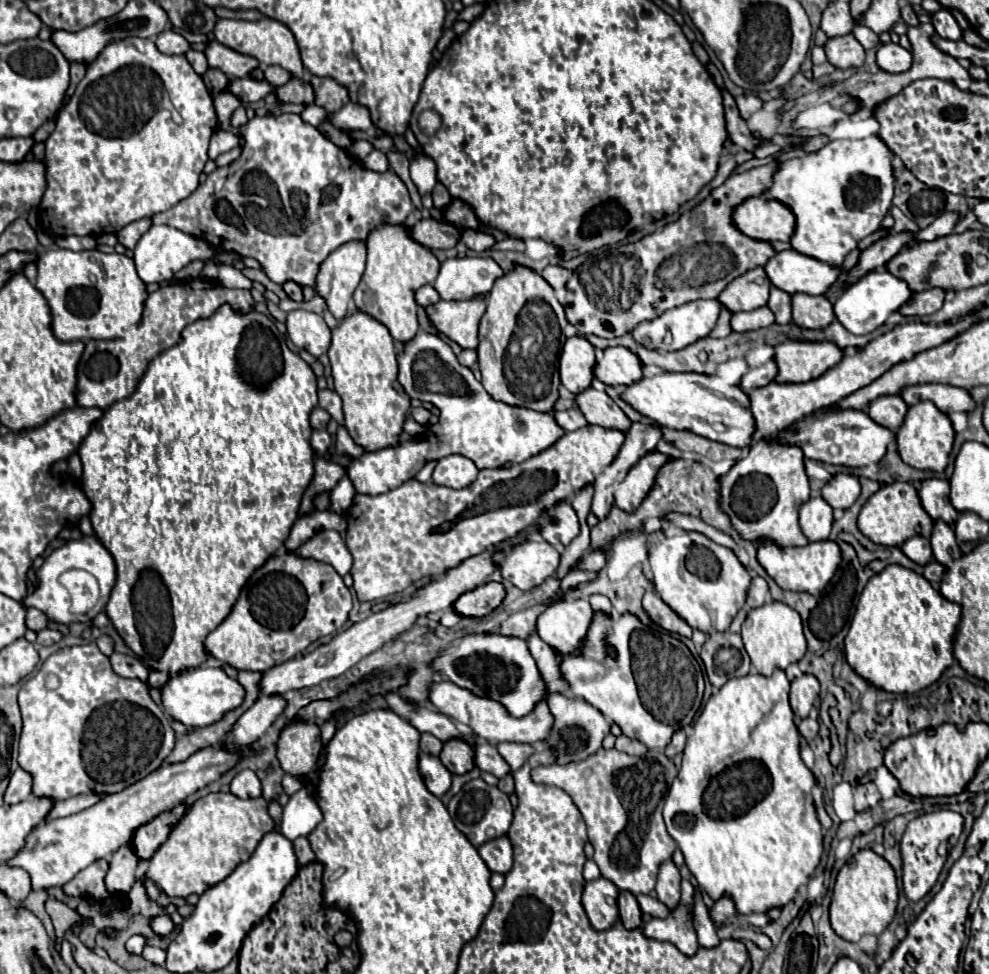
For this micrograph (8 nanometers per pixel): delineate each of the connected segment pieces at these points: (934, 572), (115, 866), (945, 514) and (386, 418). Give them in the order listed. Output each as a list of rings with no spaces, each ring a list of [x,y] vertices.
[[[932,560],[928,566],[924,566],[924,578],[928,578],[928,582],[932,582],[934,588],[938,588],[938,586],[940,586],[940,580],[942,580],[942,576],[944,576],[944,570],[946,570],[946,568],[944,568],[940,562]]]
[[[122,846],[110,860],[110,870],[106,874],[106,886],[112,894],[128,894],[136,880],[136,870],[140,866],[140,858],[136,856],[132,846]]]
[[[924,480],[922,488],[918,490],[920,500],[924,510],[934,518],[934,520],[944,520],[946,524],[954,526],[954,522],[958,520],[958,512],[954,510],[954,506],[948,502],[948,482],[946,480]]]
[[[354,312],[332,330],[328,358],[336,392],[342,398],[344,426],[352,440],[362,446],[364,452],[398,446],[410,410],[410,398],[398,382],[396,346],[388,328],[364,312]]]

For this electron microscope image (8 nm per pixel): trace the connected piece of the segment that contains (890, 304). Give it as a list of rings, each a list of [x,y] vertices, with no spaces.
[[[872,270],[840,292],[834,302],[834,314],[838,322],[852,334],[870,334],[878,326],[882,326],[892,312],[896,312],[904,302],[908,302],[910,296],[912,292],[906,282],[900,282],[900,278],[888,274],[886,270]]]

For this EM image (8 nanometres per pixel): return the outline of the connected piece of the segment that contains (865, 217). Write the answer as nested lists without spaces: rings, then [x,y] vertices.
[[[872,136],[864,140],[834,140],[816,154],[780,160],[780,168],[774,174],[774,184],[768,190],[768,198],[790,206],[796,214],[796,232],[790,240],[796,252],[816,258],[828,266],[842,266],[858,242],[878,230],[882,218],[888,214],[894,194],[894,174],[888,154],[890,150],[876,136]]]

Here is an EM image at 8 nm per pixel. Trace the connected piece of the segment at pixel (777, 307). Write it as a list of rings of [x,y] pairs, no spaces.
[[[772,288],[770,290],[770,300],[768,300],[768,308],[774,312],[776,316],[776,324],[790,324],[792,322],[792,306],[790,306],[790,296],[784,294],[782,290]]]

